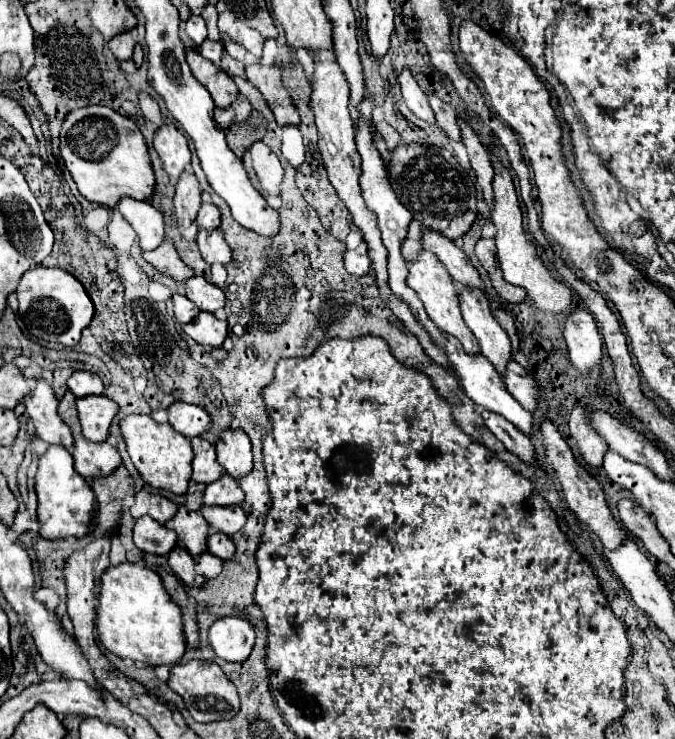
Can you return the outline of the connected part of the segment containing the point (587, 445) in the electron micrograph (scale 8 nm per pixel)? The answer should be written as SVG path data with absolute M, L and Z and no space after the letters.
M579 403L573 409L571 419L569 419L569 431L571 431L571 439L575 441L581 457L583 457L583 463L591 469L599 469L601 461L603 461L603 453L607 451L607 443L587 423L585 405Z

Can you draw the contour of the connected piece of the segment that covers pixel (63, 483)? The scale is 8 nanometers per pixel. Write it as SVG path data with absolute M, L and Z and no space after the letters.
M51 445L43 455L37 457L37 475L35 475L35 491L39 497L37 519L39 533L45 539L61 539L61 537L83 537L91 531L91 513L95 511L95 495L89 483L75 473L73 457L61 445Z

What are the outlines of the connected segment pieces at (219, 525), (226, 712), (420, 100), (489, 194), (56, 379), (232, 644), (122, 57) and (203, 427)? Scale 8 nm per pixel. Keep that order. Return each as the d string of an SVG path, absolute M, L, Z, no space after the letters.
M233 505L233 507L205 507L201 511L201 515L209 523L209 527L213 527L219 533L225 533L227 537L235 535L247 521L247 513L239 505Z
M189 661L189 663L183 663L183 665L177 663L177 665L171 667L171 675L169 675L167 683L177 695L181 695L187 711L199 723L231 719L239 711L237 689L225 677L225 673L219 669L217 663L205 663L205 661Z
M403 69L399 73L399 85L401 85L401 93L403 93L403 99L407 103L407 107L423 121L429 121L433 123L435 117L433 117L433 111L429 107L429 101L427 101L427 95L419 89L417 81L413 79L411 71L409 69Z
M459 121L459 127L461 127L463 145L467 147L467 153L469 153L469 159L471 159L471 167L473 167L473 171L477 175L477 183L481 185L483 199L489 205L489 209L493 209L493 185L491 183L493 183L493 177L495 177L495 169L491 165L489 153L487 153L487 149L481 145L479 137L473 133L473 129L465 121Z
M71 367L53 371L53 391L55 391L55 397L57 399L61 399L65 395L65 391L67 391L67 379L69 379L71 373L73 373Z
M221 617L209 627L209 643L217 657L239 663L251 655L255 631L247 619Z
M131 31L121 33L117 37L113 37L107 47L111 49L111 53L115 55L117 61L129 61L133 55L133 47L135 47L135 37L131 35Z
M177 401L169 407L169 423L173 429L189 439L201 437L211 429L211 417L203 407L195 407L183 401Z

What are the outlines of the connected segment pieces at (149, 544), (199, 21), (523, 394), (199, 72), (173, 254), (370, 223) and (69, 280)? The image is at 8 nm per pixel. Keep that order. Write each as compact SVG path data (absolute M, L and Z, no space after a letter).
M141 517L133 529L133 541L137 549L151 555L169 555L177 543L175 531L157 523L151 517Z
M191 15L189 21L185 23L185 33L193 39L195 47L199 47L207 39L207 27L201 15Z
M509 361L505 371L501 373L501 379L503 379L505 389L527 411L535 411L537 409L537 383L535 383L533 377L529 377L525 367L521 367L517 361Z
M187 49L187 63L195 79L201 81L201 85L205 85L205 89L211 93L215 105L219 109L231 107L235 97L239 97L239 89L235 81L223 69L215 67L211 61L201 57L197 51Z
M165 239L157 249L145 251L143 259L149 261L157 271L161 271L163 275L167 275L175 281L185 281L193 275L193 271L179 259L179 255L169 239Z
M321 49L321 51L313 51L313 63L315 63L315 73L313 73L313 79L311 79L311 101L313 101L313 107L315 107L315 123L317 123L317 129L319 129L319 149L321 149L321 157L323 157L323 163L327 167L327 173L329 173L329 181L333 183L335 191L339 193L339 197L345 201L349 213L351 213L351 219L353 223L363 231L363 239L367 241L369 245L369 257L373 261L373 267L375 267L375 277L377 277L377 285L379 285L379 291L381 291L381 297L383 299L389 299L389 307L391 311L407 325L407 329L421 341L425 353L439 365L447 365L447 357L445 353L433 345L433 341L427 337L427 333L419 327L417 319L411 315L409 307L399 301L387 287L387 249L381 241L381 233L377 229L377 219L375 215L365 207L365 201L361 197L361 187L359 187L359 175L361 175L361 159L359 159L359 153L357 153L357 147L355 147L355 129L353 129L353 119L349 115L349 99L351 99L351 93L349 93L349 85L347 85L347 79L343 77L343 71L339 69L337 61L335 61L335 53L331 49Z
M35 267L29 269L17 287L19 299L19 317L25 323L27 331L41 339L61 343L65 347L75 347L81 339L81 331L91 323L93 303L85 291L85 287L63 269Z

